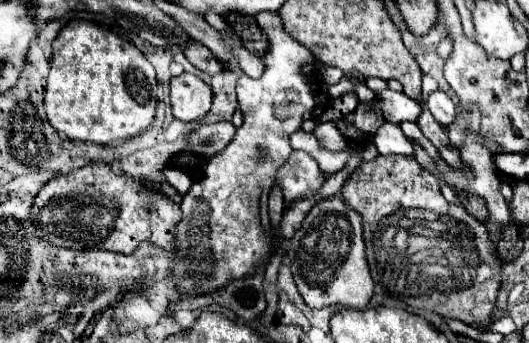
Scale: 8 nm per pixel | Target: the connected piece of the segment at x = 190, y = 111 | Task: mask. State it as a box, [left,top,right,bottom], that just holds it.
[170,73,212,123]

